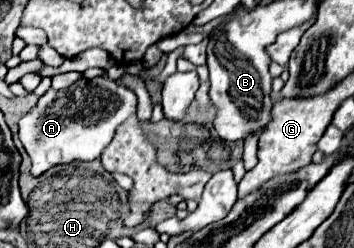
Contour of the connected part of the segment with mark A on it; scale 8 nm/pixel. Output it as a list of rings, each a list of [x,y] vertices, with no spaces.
[[[106,78],[78,80],[64,90],[48,90],[40,96],[38,106],[20,120],[20,142],[32,158],[32,174],[38,176],[56,164],[68,164],[72,160],[96,160],[104,148],[112,142],[116,128],[136,114],[136,94]]]

